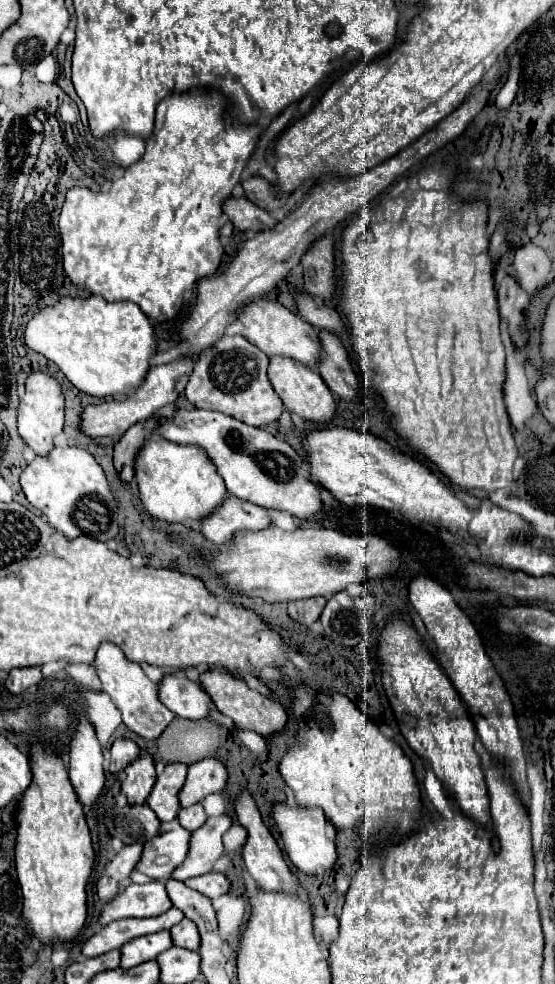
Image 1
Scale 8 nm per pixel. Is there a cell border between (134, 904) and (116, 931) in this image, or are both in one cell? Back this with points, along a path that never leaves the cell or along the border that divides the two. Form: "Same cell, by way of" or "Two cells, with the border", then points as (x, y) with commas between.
Two cells, with the border (104, 927), (108, 926), (112, 921), (124, 920), (125, 918), (160, 916), (173, 907)

